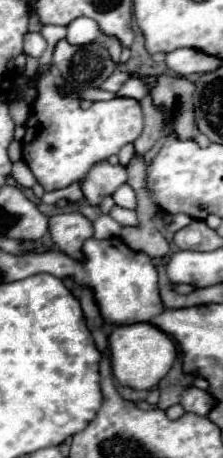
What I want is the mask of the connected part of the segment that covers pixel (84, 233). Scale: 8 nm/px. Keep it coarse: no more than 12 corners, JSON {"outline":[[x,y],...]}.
{"outline":[[79,212],[49,218],[61,252],[79,258],[93,224]]}

